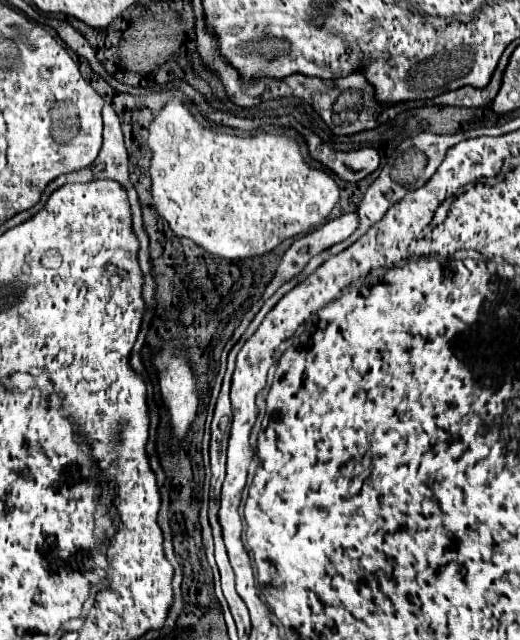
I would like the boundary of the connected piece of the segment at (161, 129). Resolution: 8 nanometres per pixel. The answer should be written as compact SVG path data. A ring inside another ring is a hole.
M171 99L149 125L149 147L153 149L151 179L155 211L169 223L179 237L187 237L213 255L225 259L243 259L269 253L281 241L319 227L335 203L339 187L325 171L311 169L299 151L299 145L285 135L257 133L253 137L235 137L213 133L197 123L187 105Z

